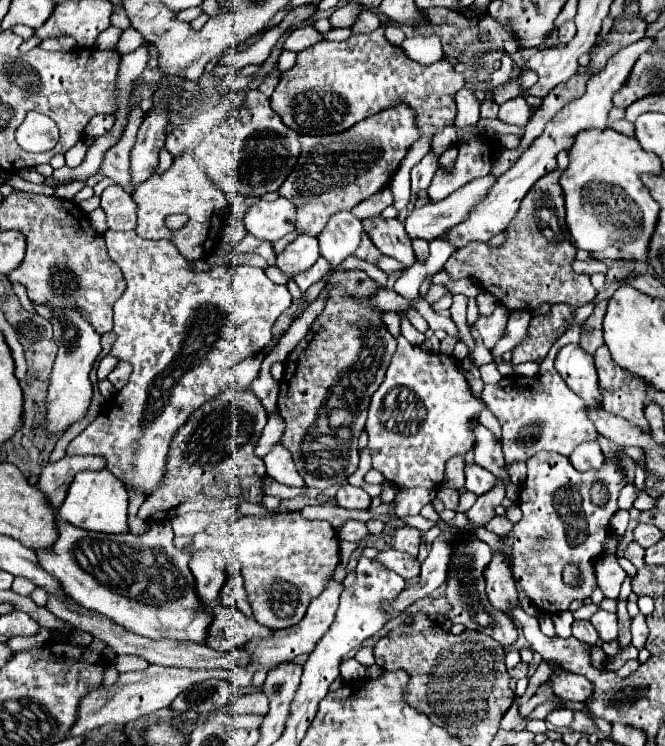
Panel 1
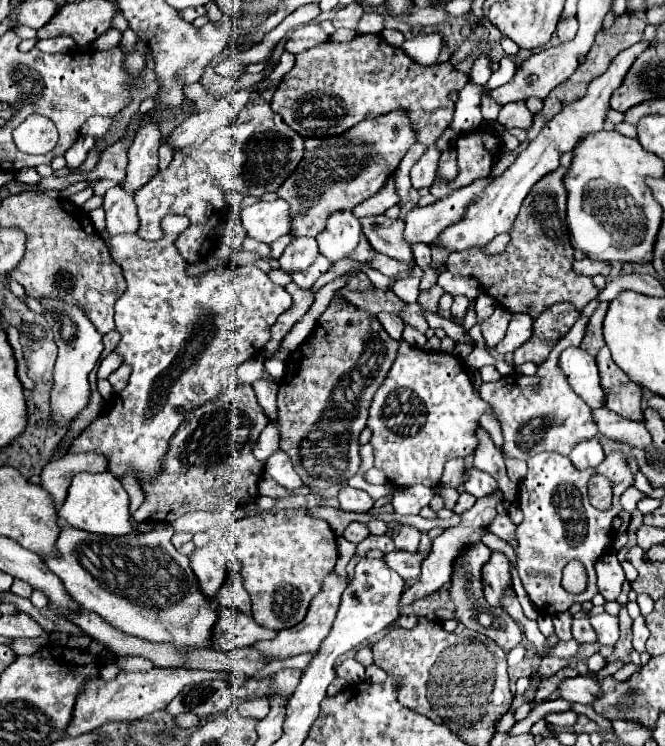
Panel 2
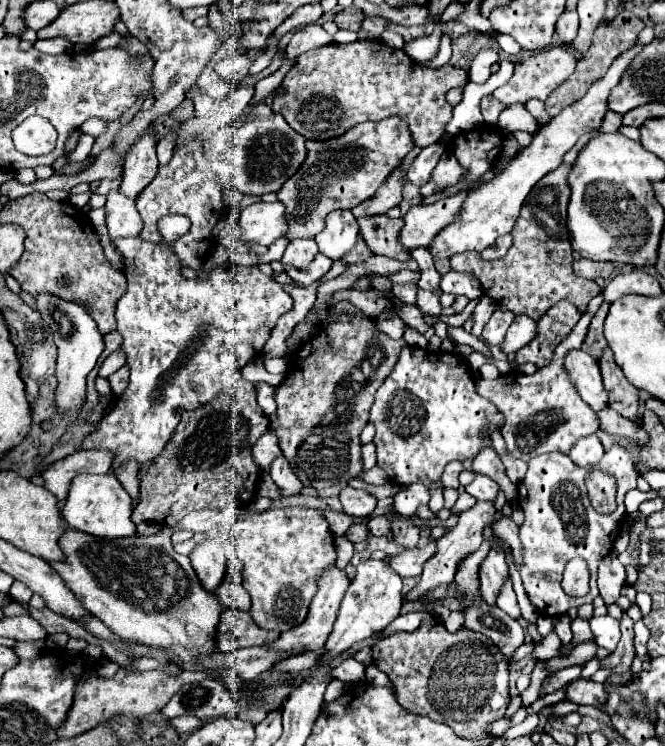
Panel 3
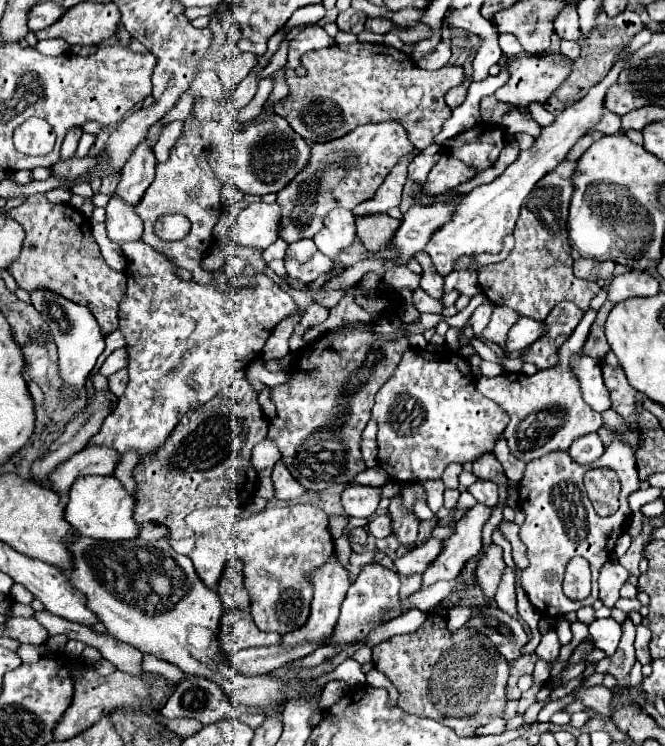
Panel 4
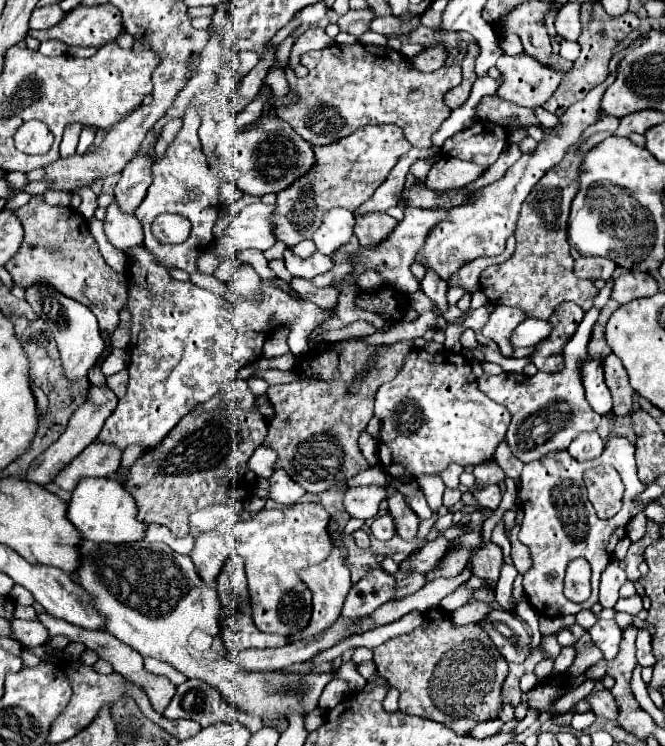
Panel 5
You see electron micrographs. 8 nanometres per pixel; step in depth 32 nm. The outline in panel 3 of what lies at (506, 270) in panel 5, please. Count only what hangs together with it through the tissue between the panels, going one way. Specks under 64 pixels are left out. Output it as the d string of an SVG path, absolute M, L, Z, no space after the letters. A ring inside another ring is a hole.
M608 110L599 131L612 133L622 125L622 115ZM560 164L554 172L546 174L536 186L534 192L530 192L530 196L524 200L522 212L516 220L516 226L512 230L514 236L514 244L508 250L508 254L502 260L494 260L494 262L484 262L480 260L480 256L476 252L464 252L462 256L454 256L452 260L452 270L456 272L472 272L476 274L476 278L482 284L482 290L488 298L496 300L498 306L506 306L510 308L514 314L526 314L532 320L540 320L556 302L560 300L568 300L572 304L576 304L576 308L580 308L580 312L586 312L588 302L602 292L602 288L586 278L578 278L572 272L572 248L570 248L570 240L568 240L568 228L566 228L566 208L568 208L568 200L570 200L570 186L568 186L568 174L570 174L572 164Z

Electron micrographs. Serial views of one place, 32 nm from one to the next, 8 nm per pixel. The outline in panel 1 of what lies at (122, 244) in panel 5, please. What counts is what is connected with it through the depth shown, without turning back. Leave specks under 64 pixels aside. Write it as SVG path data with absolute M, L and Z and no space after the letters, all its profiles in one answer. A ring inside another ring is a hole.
M108 186L102 194L102 210L106 212L108 230L134 230L136 204L122 186Z

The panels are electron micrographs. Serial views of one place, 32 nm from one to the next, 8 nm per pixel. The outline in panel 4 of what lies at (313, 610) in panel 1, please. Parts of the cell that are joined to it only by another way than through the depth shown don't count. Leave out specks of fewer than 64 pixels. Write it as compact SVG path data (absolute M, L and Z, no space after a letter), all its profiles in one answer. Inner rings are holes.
M334 554L324 566L320 568L314 568L308 576L312 588L314 588L314 598L312 598L312 610L310 610L310 618L306 622L306 626L302 626L300 630L296 632L290 632L284 636L284 644L290 646L290 644L298 644L298 642L304 642L304 640L322 640L324 636L328 636L338 620L338 614L340 614L340 604L350 588L350 576L348 576L348 570L338 562L338 556Z

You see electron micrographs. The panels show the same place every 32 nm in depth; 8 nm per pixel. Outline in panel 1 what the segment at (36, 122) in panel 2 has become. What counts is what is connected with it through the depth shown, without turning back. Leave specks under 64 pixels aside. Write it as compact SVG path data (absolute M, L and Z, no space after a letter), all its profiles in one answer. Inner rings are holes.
M30 112L26 120L16 130L16 142L26 152L42 152L42 128L44 124L54 124L48 116L40 112Z

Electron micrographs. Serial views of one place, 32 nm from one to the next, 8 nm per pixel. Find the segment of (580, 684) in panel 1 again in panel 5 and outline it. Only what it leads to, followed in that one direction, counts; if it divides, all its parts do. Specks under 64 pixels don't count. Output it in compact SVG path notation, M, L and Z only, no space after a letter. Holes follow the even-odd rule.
M598 692L598 694L590 694L586 698L592 704L592 712L596 716L602 716L606 720L616 720L618 718L618 702L612 696L612 692Z

